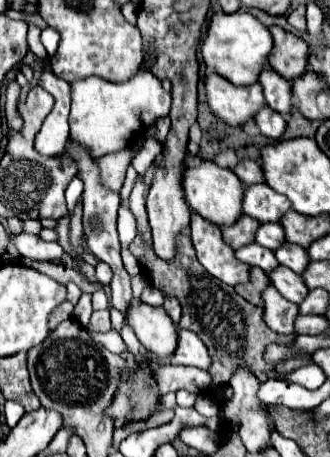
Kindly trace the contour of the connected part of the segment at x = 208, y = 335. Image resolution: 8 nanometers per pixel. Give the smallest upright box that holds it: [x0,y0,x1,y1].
[130,235,310,389]

